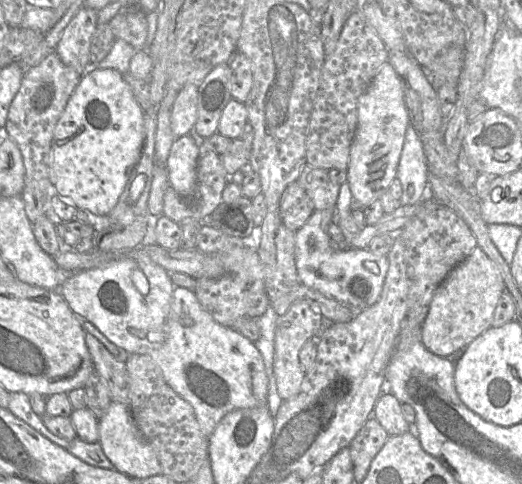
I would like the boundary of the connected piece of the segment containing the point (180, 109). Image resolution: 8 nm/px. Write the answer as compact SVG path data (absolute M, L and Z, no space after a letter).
M186 84L177 94L171 108L170 126L175 137L187 135L193 131L197 120L198 87Z

